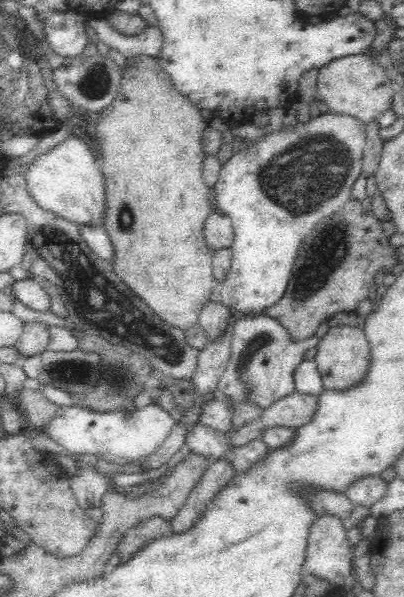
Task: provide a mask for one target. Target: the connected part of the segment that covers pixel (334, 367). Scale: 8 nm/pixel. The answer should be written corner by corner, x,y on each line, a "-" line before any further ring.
357,325
329,328
325,336
319,340
316,348
317,354
313,361
316,364
317,373
321,377
323,389
347,390
365,378
369,361
371,361
371,351
369,351
364,331

